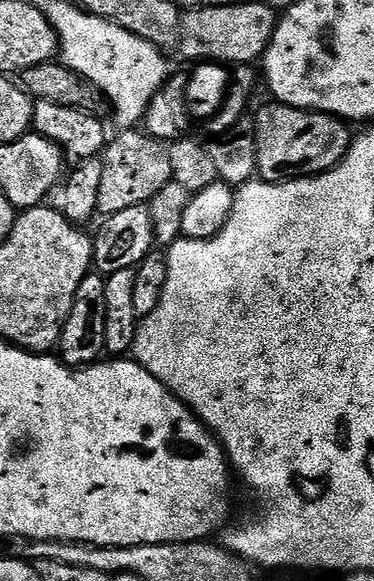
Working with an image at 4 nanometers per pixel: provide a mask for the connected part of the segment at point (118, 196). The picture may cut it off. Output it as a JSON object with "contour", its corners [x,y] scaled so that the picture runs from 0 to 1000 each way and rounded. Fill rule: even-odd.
{"contour":[[[358,220],[316,229],[316,238],[305,244],[299,239],[275,260],[275,306],[267,312],[259,355],[273,370],[329,365],[329,358],[385,355],[414,337],[414,330],[425,330],[425,324],[436,324],[436,317],[463,312],[452,251],[377,227]]]}

